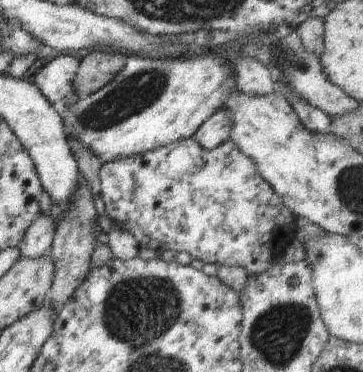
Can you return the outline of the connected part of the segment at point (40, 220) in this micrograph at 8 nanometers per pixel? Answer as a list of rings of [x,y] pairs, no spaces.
[[[41,212],[29,225],[22,241],[16,246],[20,250],[20,256],[28,259],[36,259],[49,255],[55,231],[56,218]]]

